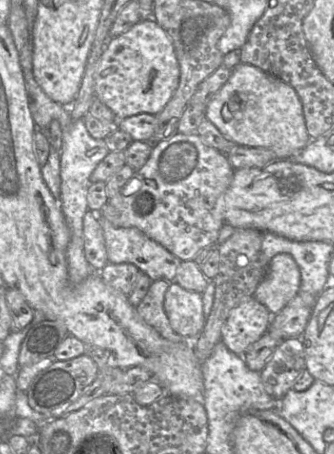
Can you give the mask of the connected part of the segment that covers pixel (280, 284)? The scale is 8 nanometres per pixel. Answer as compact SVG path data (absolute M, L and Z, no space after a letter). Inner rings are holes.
M279 253L269 261L267 273L252 297L274 316L299 293L300 282L300 269L293 257Z

